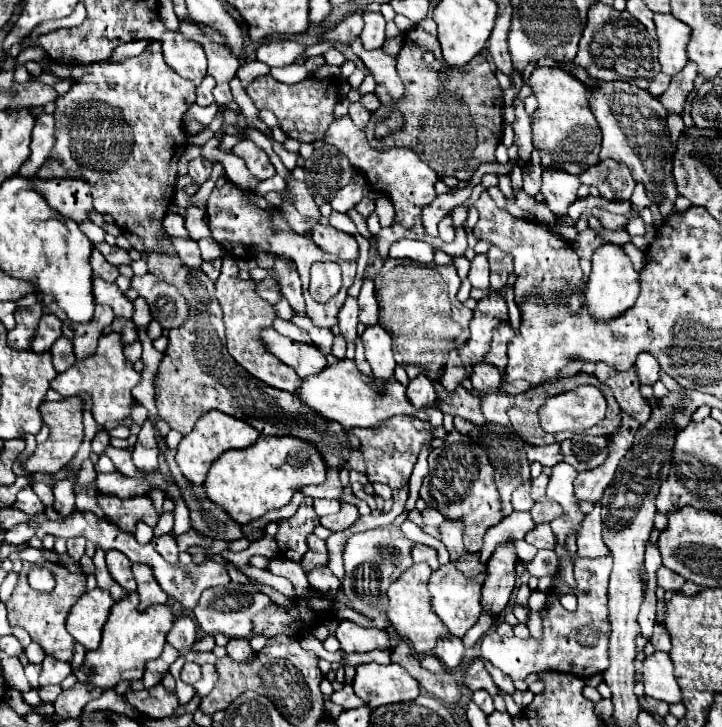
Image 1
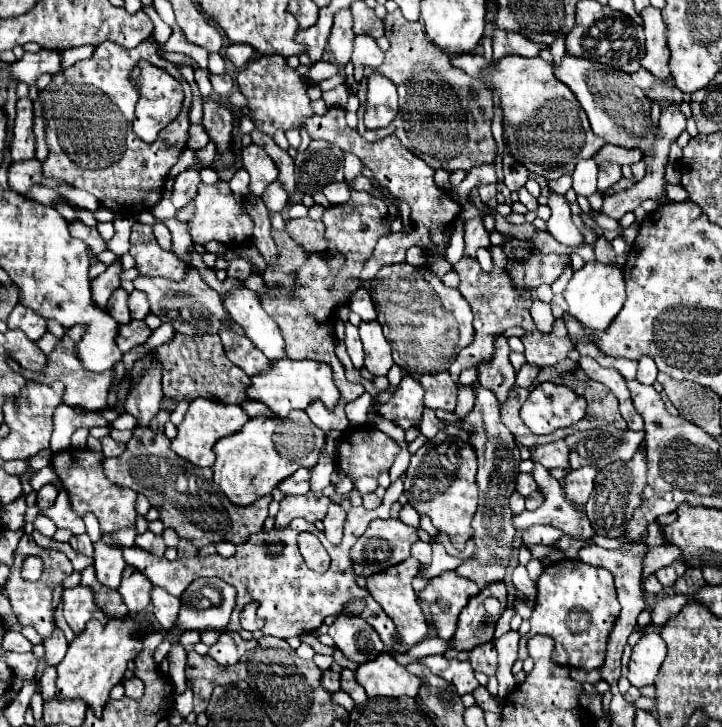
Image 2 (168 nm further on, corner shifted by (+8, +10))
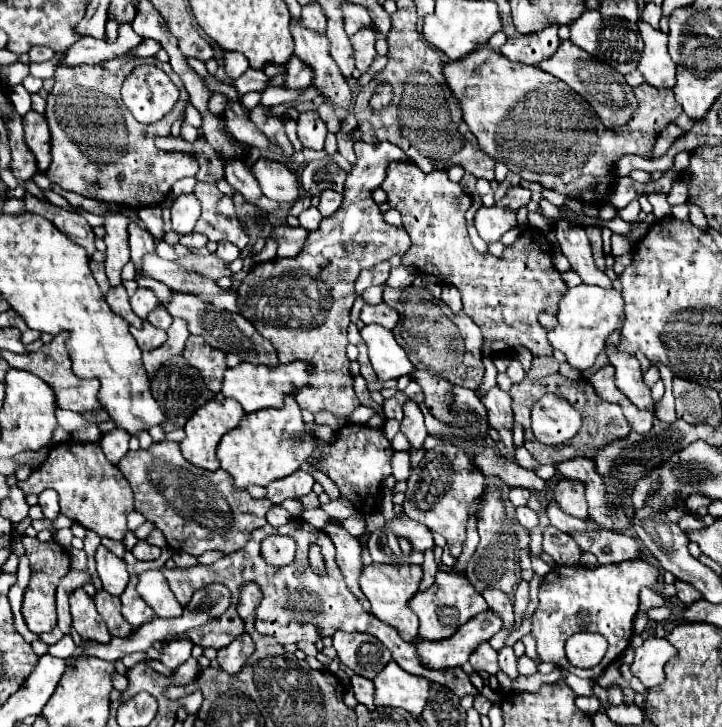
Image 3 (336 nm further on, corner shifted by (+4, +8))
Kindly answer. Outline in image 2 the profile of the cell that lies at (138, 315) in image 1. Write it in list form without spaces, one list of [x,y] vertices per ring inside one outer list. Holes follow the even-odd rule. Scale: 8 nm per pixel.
[[[133,290],[128,296],[128,308],[130,308],[130,314],[132,318],[136,320],[142,320],[150,314],[150,306],[148,306],[148,298],[146,294],[139,290]]]

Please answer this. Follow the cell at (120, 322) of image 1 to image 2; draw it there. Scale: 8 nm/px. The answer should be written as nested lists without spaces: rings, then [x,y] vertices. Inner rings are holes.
[[[132,320],[130,324],[119,325],[116,344],[123,353],[126,353],[133,347],[144,344],[151,334],[152,331],[143,320]]]

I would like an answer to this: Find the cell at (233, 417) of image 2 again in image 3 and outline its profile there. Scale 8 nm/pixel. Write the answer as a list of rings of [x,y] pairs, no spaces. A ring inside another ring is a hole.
[[[226,398],[224,402],[216,402],[216,400],[206,402],[202,408],[198,408],[198,410],[190,416],[190,420],[188,420],[186,426],[184,426],[186,440],[180,442],[182,456],[184,456],[188,462],[192,462],[194,466],[200,466],[200,468],[206,468],[206,470],[216,470],[216,468],[220,468],[220,462],[218,462],[218,458],[216,458],[216,446],[218,446],[220,438],[222,438],[226,432],[234,430],[234,428],[242,422],[244,414],[246,414],[244,408],[242,408],[236,400],[232,400],[232,398]]]

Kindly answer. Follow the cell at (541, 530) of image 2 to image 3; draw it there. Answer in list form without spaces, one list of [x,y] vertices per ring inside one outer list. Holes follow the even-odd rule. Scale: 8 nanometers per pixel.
[[[548,526],[542,536],[544,536],[542,550],[548,552],[556,560],[556,564],[562,564],[562,566],[576,566],[578,564],[580,548],[566,532],[560,532],[558,528]]]

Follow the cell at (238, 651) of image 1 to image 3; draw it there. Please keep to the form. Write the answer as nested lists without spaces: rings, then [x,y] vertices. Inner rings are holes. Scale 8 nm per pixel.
[[[242,634],[242,636],[238,636],[234,642],[230,642],[228,646],[220,648],[216,660],[218,660],[218,664],[220,664],[220,668],[222,668],[224,672],[236,674],[236,672],[240,672],[240,668],[246,664],[246,660],[252,656],[254,648],[256,648],[256,646],[254,646],[252,638],[250,638],[248,634]]]

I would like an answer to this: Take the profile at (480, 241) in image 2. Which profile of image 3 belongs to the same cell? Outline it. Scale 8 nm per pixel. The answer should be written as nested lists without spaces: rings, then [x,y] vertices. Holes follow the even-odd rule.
[[[492,206],[492,208],[480,208],[476,212],[474,226],[476,226],[476,230],[478,230],[482,240],[486,240],[488,244],[494,244],[494,242],[500,240],[500,236],[506,230],[518,226],[518,222],[516,222],[514,212],[508,212],[504,208]]]

